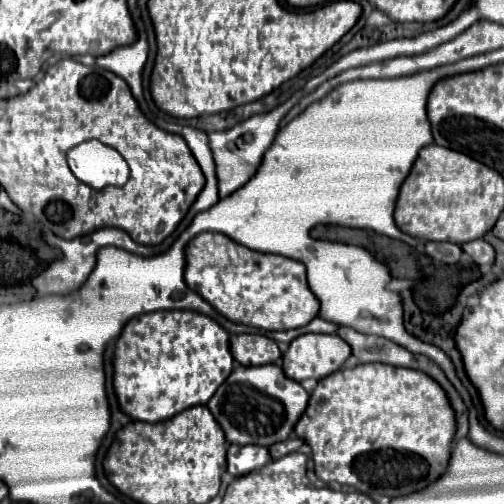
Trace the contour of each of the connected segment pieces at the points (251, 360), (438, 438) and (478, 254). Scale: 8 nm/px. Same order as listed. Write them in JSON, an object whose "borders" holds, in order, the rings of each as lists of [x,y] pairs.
{"borders":[[[[232,335],[230,347],[234,359],[240,365],[264,365],[282,361],[282,351],[276,341],[264,335]]],[[[366,363],[366,365],[356,365],[352,369],[336,371],[328,377],[320,379],[316,389],[310,395],[310,403],[308,403],[304,415],[300,417],[300,421],[294,427],[294,433],[312,447],[314,471],[324,483],[352,485],[368,497],[384,495],[384,497],[394,499],[394,497],[400,497],[400,495],[410,495],[412,491],[420,491],[420,489],[432,485],[436,479],[440,479],[440,475],[444,475],[444,467],[448,467],[448,455],[452,451],[452,441],[454,441],[454,435],[456,435],[456,413],[452,411],[452,405],[450,405],[450,399],[448,399],[446,391],[424,371],[406,369],[406,367],[404,369],[402,367],[388,367],[388,365],[382,365],[382,363]]],[[[476,239],[476,241],[470,241],[470,243],[464,243],[462,245],[464,253],[468,253],[478,265],[492,265],[496,261],[496,251],[494,247],[484,241],[484,239]]]]}

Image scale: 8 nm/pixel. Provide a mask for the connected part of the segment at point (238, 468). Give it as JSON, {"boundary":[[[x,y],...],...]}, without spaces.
{"boundary":[[[230,445],[228,447],[228,473],[234,477],[246,475],[264,467],[270,461],[268,447],[260,445]]]}

